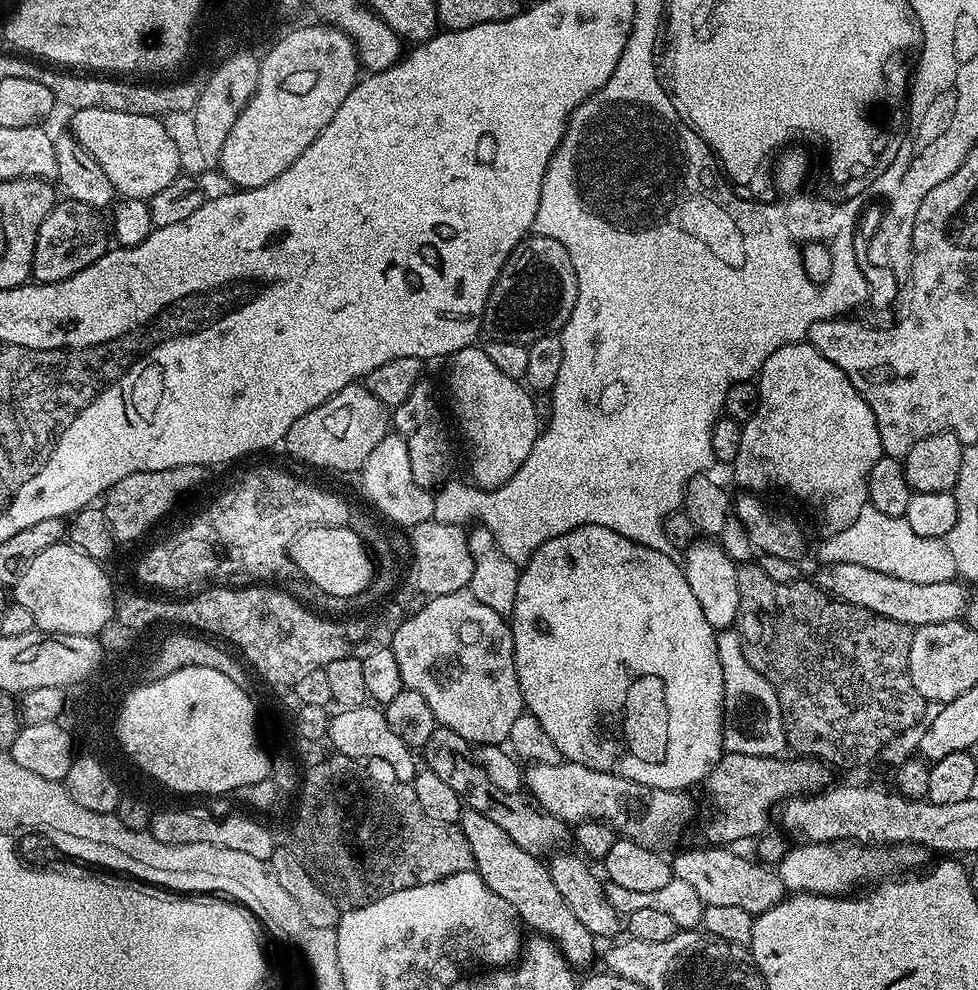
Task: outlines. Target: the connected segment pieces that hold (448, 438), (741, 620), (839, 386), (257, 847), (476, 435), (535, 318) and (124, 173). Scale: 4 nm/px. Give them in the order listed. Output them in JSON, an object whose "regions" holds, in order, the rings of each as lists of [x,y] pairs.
{"regions":[[[[427,382],[416,384],[414,390],[410,390],[410,398],[406,398],[406,402],[399,404],[391,413],[390,424],[395,435],[406,442],[406,450],[410,450],[410,468],[414,474],[414,482],[429,490],[447,485],[453,475],[452,436],[448,433],[444,412],[436,401],[435,390]]],[[[756,562],[741,563],[737,567],[736,573],[738,574],[738,614],[736,615],[735,627],[738,629],[741,642],[744,644],[747,661],[754,666],[754,669],[758,670],[760,675],[766,678],[766,681],[770,682],[774,688],[774,693],[778,696],[787,747],[791,751],[794,750],[793,753],[823,760],[833,769],[856,768],[859,764],[870,763],[879,754],[884,740],[898,735],[899,732],[906,731],[907,728],[914,727],[913,729],[915,729],[925,719],[926,702],[922,698],[922,694],[918,694],[918,690],[914,690],[914,682],[910,682],[908,667],[910,666],[910,642],[914,629],[909,624],[894,622],[890,618],[882,618],[882,614],[862,610],[862,606],[850,606],[850,602],[845,600],[836,600],[824,593],[814,582],[808,581],[807,584],[807,579],[804,578],[795,580],[792,584],[774,582]]],[[[807,342],[787,344],[774,350],[774,354],[770,354],[770,358],[766,358],[766,362],[762,366],[758,383],[760,385],[758,411],[755,412],[754,418],[750,418],[750,422],[746,422],[742,426],[742,446],[738,446],[738,458],[734,458],[734,462],[730,465],[733,478],[738,483],[745,484],[748,487],[745,489],[748,490],[760,490],[756,488],[768,487],[781,488],[782,491],[789,492],[790,495],[797,496],[798,499],[805,500],[808,504],[813,504],[820,511],[820,516],[824,519],[829,533],[846,530],[846,526],[850,526],[850,522],[854,522],[854,518],[858,518],[858,514],[862,514],[862,510],[869,504],[870,470],[874,470],[874,462],[878,462],[878,458],[884,455],[884,447],[878,434],[878,422],[874,422],[874,410],[870,410],[866,398],[862,398],[862,394],[858,394],[858,390],[854,390],[850,378],[846,378],[844,371],[833,360],[823,356],[815,346]]],[[[164,808],[153,811],[150,831],[158,842],[167,844],[188,844],[189,842],[210,842],[226,846],[226,850],[238,850],[241,854],[251,854],[253,858],[269,861],[277,847],[272,841],[272,832],[264,824],[251,820],[248,816],[228,816],[225,820],[215,820],[208,812],[200,808]]],[[[473,346],[453,352],[450,357],[452,369],[448,372],[448,396],[452,399],[452,412],[460,423],[460,432],[468,443],[472,455],[472,476],[476,487],[485,490],[500,488],[526,462],[526,454],[534,446],[542,431],[542,424],[535,416],[533,393],[521,381],[506,378],[494,362],[484,353],[483,347]]],[[[529,234],[510,254],[494,282],[492,293],[488,295],[488,304],[484,308],[482,328],[485,333],[489,332],[487,335],[491,339],[527,346],[538,338],[561,332],[574,310],[577,298],[578,278],[574,274],[574,262],[570,262],[570,254],[566,254],[566,246],[562,246],[562,242],[554,242],[554,238]]],[[[87,108],[75,110],[71,113],[72,128],[70,135],[80,143],[83,148],[94,154],[94,162],[102,166],[102,174],[114,186],[114,190],[126,200],[149,201],[158,190],[170,186],[177,176],[181,175],[180,148],[176,145],[174,137],[168,133],[168,128],[159,116],[147,116],[146,114],[130,114],[122,110],[106,110],[105,108]]]]}

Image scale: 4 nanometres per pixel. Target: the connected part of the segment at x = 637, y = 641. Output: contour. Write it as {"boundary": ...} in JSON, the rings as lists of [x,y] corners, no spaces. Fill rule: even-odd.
{"boundary":[[[583,524],[566,534],[558,534],[558,538],[550,538],[550,542],[538,546],[535,554],[520,568],[518,598],[514,598],[514,610],[510,617],[510,627],[512,629],[512,641],[514,642],[514,662],[518,670],[518,682],[522,686],[527,715],[538,718],[538,722],[542,722],[542,730],[546,730],[546,734],[550,734],[554,746],[558,746],[563,759],[568,760],[571,764],[586,766],[590,770],[621,776],[630,782],[638,782],[642,786],[650,786],[658,790],[670,790],[671,792],[682,792],[691,789],[691,784],[696,784],[699,780],[700,783],[707,781],[710,770],[720,761],[724,752],[723,730],[721,728],[724,721],[724,694],[722,666],[719,665],[718,646],[716,645],[718,632],[717,629],[710,626],[710,622],[706,622],[706,614],[702,614],[702,606],[698,606],[698,598],[694,598],[694,590],[690,590],[690,582],[686,582],[683,567],[673,557],[662,554],[658,550],[650,550],[614,530],[606,530],[606,526],[598,526],[597,524]]]}

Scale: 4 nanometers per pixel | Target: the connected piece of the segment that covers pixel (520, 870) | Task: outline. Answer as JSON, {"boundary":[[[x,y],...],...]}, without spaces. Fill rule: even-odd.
{"boundary":[[[464,808],[459,825],[462,834],[466,834],[466,842],[470,842],[470,850],[474,852],[474,871],[484,879],[486,886],[490,886],[498,898],[506,898],[521,921],[533,928],[533,933],[547,936],[556,943],[573,969],[586,967],[596,956],[597,937],[592,936],[578,918],[574,918],[570,906],[566,906],[562,894],[558,894],[554,887],[554,878],[550,878],[547,863],[541,857],[522,850],[522,846],[518,846],[506,830],[502,830],[491,818],[486,818],[486,814],[478,814],[478,810]]]}

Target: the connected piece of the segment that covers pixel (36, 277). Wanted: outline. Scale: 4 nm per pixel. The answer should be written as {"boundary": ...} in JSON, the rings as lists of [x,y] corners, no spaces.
{"boundary":[[[67,198],[61,199],[52,207],[50,214],[42,218],[42,226],[38,226],[38,242],[34,242],[34,262],[31,279],[37,284],[57,284],[66,278],[74,278],[78,270],[86,270],[98,258],[109,251],[110,232],[104,229],[104,220],[99,211],[86,202],[78,202]]]}

